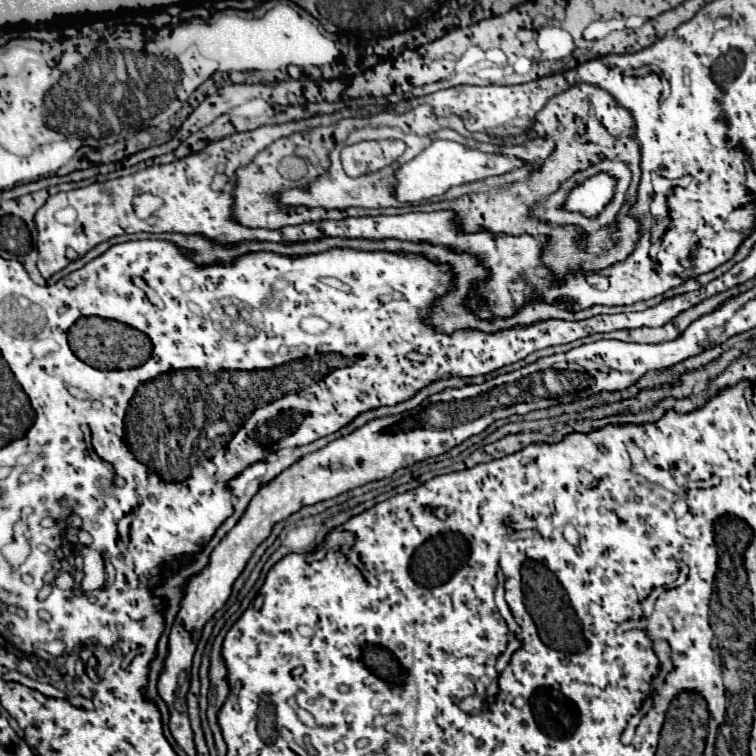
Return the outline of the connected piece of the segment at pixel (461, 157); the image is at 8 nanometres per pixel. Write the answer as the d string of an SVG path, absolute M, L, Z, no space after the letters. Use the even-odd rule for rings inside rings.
M433 141L421 155L405 163L397 171L397 189L395 195L401 203L419 203L427 197L435 197L439 193L445 193L453 185L463 185L467 181L479 181L491 175L501 175L505 171L511 171L515 167L521 167L523 163L519 159L507 157L507 155L489 155L475 149L469 149L465 145L459 145L455 141Z

